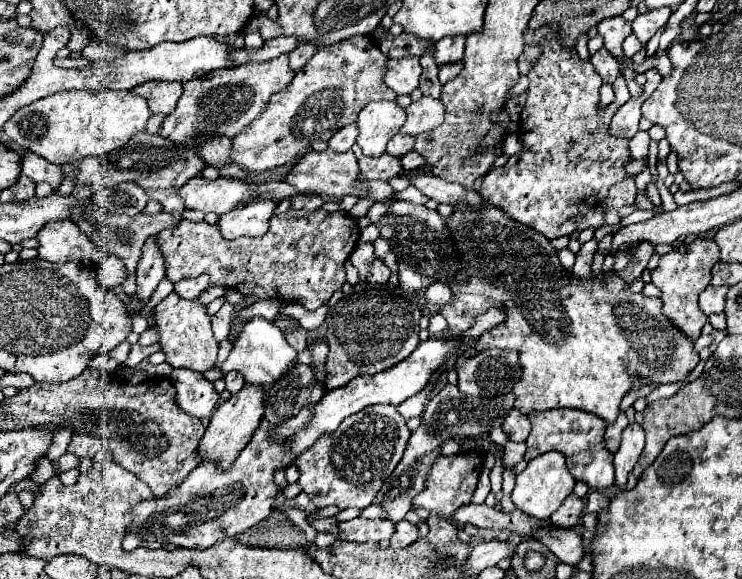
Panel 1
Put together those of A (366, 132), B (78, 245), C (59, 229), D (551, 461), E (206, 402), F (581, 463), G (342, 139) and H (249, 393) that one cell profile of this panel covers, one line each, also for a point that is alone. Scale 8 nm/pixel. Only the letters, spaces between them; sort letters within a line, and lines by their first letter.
A
B C
D
E
F
G
H

